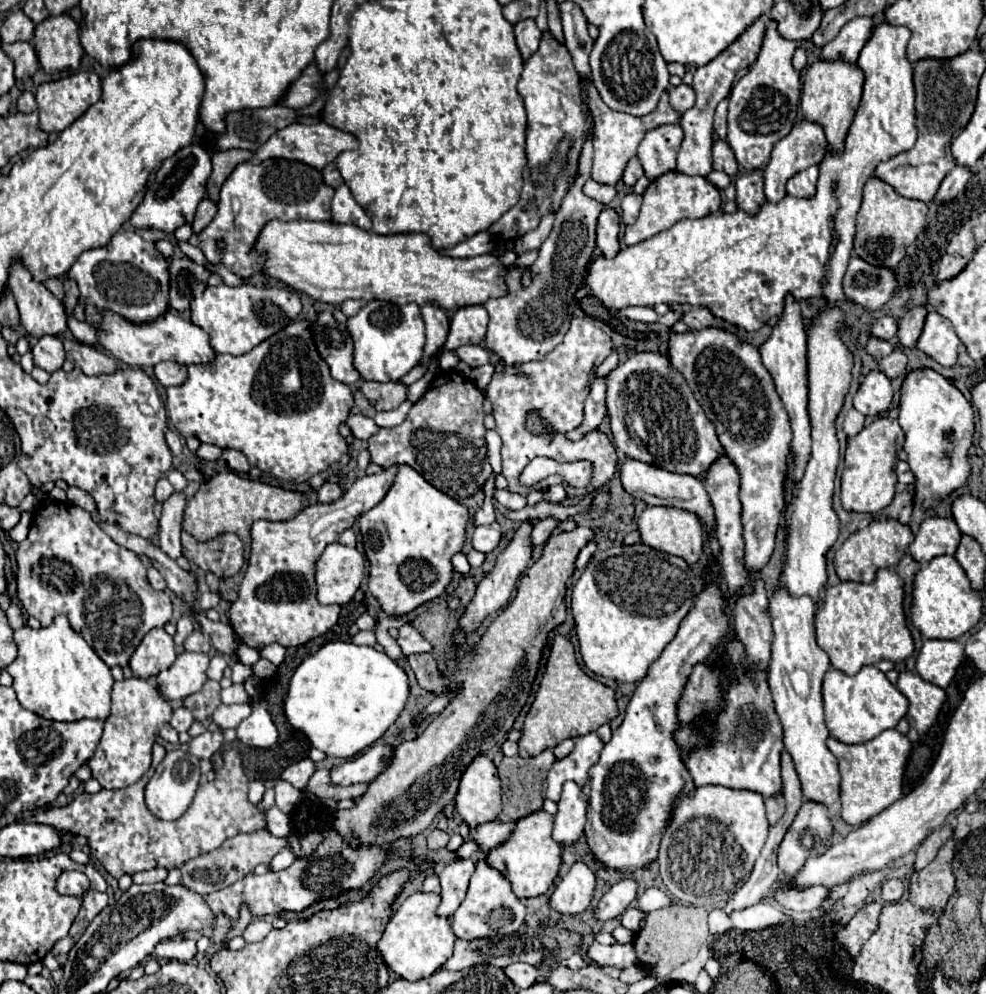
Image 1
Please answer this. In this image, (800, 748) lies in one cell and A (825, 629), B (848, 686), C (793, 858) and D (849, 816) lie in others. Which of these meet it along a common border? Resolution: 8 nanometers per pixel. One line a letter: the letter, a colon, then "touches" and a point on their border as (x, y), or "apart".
A: touches (816, 638)
B: touches (822, 702)
C: touches (818, 802)
D: touches (837, 767)

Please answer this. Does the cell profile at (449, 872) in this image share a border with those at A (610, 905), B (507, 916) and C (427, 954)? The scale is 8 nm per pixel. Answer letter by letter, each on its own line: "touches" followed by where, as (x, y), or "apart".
A: apart
B: touches (466, 893)
C: touches (437, 913)

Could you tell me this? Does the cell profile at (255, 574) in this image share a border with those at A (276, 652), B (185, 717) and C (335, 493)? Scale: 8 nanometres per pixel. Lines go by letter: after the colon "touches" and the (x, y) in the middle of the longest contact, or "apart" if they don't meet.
A: touches (272, 644)
B: apart
C: touches (333, 502)

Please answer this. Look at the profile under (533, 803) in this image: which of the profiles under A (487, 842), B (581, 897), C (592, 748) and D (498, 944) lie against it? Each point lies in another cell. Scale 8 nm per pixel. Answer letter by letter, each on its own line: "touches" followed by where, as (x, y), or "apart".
A: touches (505, 822)
B: apart
C: touches (546, 778)
D: apart

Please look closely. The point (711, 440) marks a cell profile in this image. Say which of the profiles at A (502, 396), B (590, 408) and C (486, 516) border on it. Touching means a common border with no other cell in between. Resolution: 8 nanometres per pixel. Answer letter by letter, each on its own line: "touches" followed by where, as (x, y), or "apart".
A: touches (612, 443)
B: touches (604, 396)
C: apart

